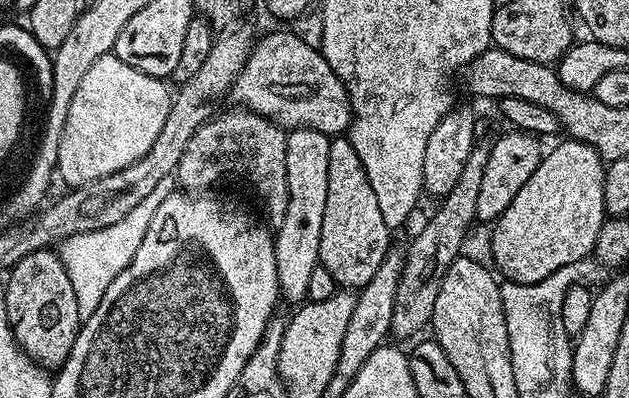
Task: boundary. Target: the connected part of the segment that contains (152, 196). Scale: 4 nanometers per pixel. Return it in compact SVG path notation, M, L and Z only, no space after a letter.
M162 185L151 189L123 221L115 221L105 229L98 231L87 231L75 233L62 239L56 248L57 255L63 261L63 269L67 269L67 277L71 277L71 289L75 289L75 305L79 305L79 317L86 319L99 309L99 301L103 301L103 293L107 293L107 285L131 265L131 257L135 257L135 249L139 249L139 244L143 242L143 237L147 233L147 225L151 225L151 217L155 217L155 209L167 201L171 191L168 186Z

